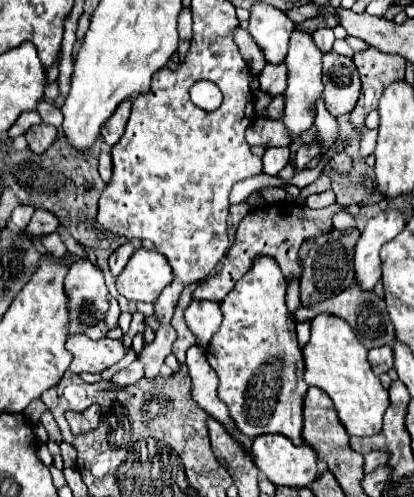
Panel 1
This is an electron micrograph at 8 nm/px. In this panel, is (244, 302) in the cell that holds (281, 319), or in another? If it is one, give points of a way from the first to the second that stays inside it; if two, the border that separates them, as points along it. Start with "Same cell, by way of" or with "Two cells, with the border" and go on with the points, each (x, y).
Same cell, by way of (263, 314)

